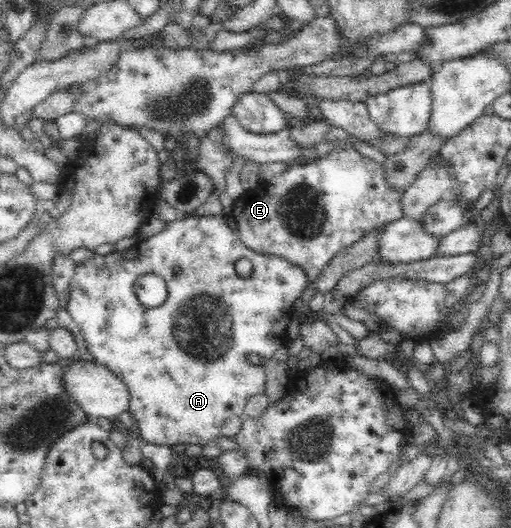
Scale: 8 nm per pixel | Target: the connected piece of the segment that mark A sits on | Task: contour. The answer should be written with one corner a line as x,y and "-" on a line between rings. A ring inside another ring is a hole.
189,214
175,221
168,222
162,232
148,240
138,242
129,249
124,250
121,248
120,251
107,255
95,254
93,258
77,263
75,274
70,280
64,302
66,310
70,313
77,326
79,326
81,334
83,334
90,357
94,358
97,363
106,366
128,390
128,412
132,414
132,420
135,420
135,424
137,424
139,436
141,435
141,438
150,444
169,444
181,449
183,446
190,444
205,446
213,443
217,438
233,437
237,434
237,431
241,430
247,398
267,390
274,372
270,364
253,365
249,362
247,356
254,353
264,359
268,359
270,362
274,352
280,346
284,346
287,340
286,330
292,315
292,306
295,304
295,300
301,296
307,284
307,277
300,268
289,264
282,258
268,256
267,254
257,254
243,246
239,238
237,238
236,232
230,228
223,215
205,216
201,219
-
241,258
248,259
253,266
253,272
247,278
237,274
235,269
235,263
-
147,273
163,277
168,288
168,296
165,302
161,306
157,306
157,308
143,306
134,291
137,277

